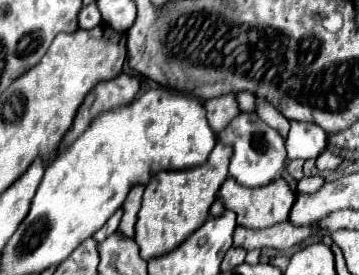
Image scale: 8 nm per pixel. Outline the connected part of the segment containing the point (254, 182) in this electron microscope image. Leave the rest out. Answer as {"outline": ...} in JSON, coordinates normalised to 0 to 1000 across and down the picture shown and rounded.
{"outline":[[[671,407],[616,487],[604,487],[604,502],[621,524],[649,531],[649,545],[655,545],[643,596],[638,596],[638,640],[660,669],[688,676],[688,684],[727,684],[777,647],[777,633],[794,604],[794,582],[799,582],[794,509],[738,444],[727,444],[716,415]]]}

